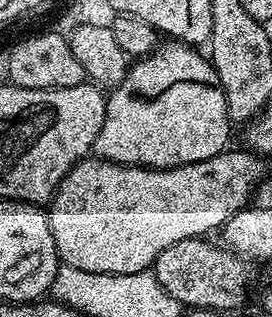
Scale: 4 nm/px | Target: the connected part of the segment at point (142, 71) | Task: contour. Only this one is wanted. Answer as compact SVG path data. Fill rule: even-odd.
M161 43L144 57L134 60L125 73L125 78L112 86L105 102L103 127L95 139L91 153L94 158L116 165L139 165L142 169L174 169L180 165L206 161L226 152L230 144L229 129L231 130L231 122L227 99L223 95L219 75L213 70L213 62L192 45Z

